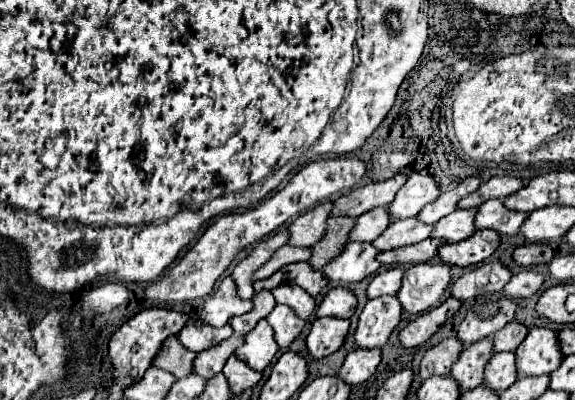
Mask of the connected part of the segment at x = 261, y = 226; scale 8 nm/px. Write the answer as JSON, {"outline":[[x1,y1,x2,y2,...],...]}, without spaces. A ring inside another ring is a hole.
{"outline":[[334,158,334,160,318,160,308,166,304,166,282,190,278,190,272,198,258,204,258,208,240,212,240,214,228,214,218,218,204,236,186,252,186,256,176,262,158,282,150,284,144,290,146,300,152,302,184,302,194,298,204,298,212,292,216,280,228,270,228,266,234,262,234,258,246,250,250,244,260,242,264,236,278,230,284,222,290,218,306,212,308,208,314,208,324,198,340,192,340,190,352,190,360,180,364,178,364,164,356,158]]}

